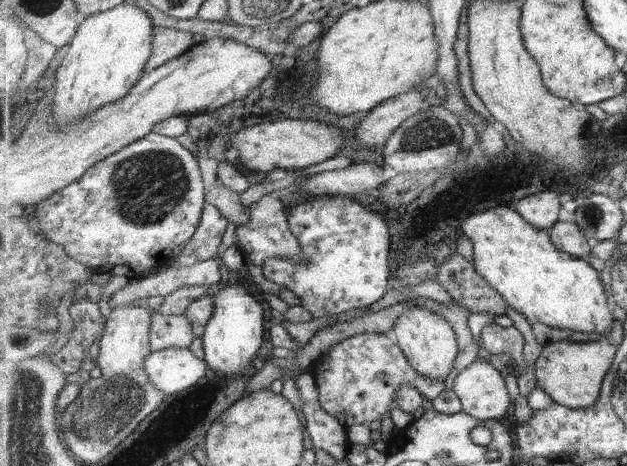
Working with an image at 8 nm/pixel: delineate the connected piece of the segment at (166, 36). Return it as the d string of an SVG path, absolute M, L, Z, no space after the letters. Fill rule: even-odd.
M159 22L154 26L153 54L145 70L160 68L196 46L192 32L166 28Z

